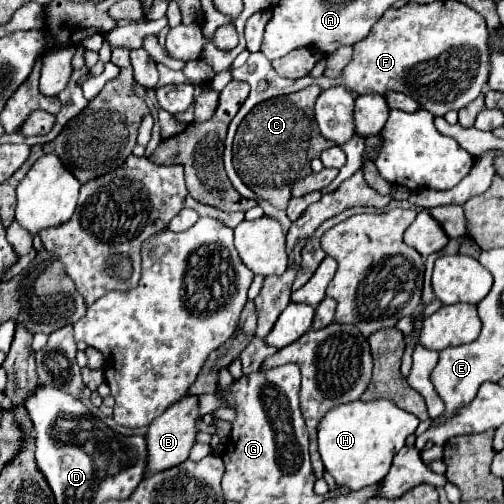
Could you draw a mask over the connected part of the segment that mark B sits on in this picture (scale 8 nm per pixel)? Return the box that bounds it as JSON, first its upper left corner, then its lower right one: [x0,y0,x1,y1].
[145,397,199,477]

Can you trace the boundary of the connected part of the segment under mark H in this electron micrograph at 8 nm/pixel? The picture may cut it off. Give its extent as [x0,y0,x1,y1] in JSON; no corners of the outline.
[319,399,417,491]

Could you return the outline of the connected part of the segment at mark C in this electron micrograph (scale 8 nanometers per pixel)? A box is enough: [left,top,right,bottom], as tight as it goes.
[233,85,335,209]

